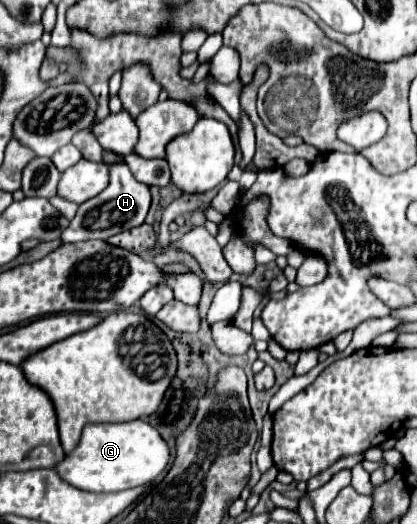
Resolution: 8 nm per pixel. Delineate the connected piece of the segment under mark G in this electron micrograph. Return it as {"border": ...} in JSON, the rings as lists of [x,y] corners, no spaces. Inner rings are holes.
{"border":[[[132,420],[122,424],[88,424],[78,448],[66,454],[66,460],[62,460],[56,470],[76,488],[88,492],[118,492],[156,480],[168,462],[170,448],[160,432],[146,420]]]}

